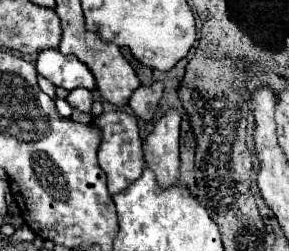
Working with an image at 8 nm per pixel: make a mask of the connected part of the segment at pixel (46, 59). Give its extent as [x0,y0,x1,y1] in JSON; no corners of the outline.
[37,50,95,90]

